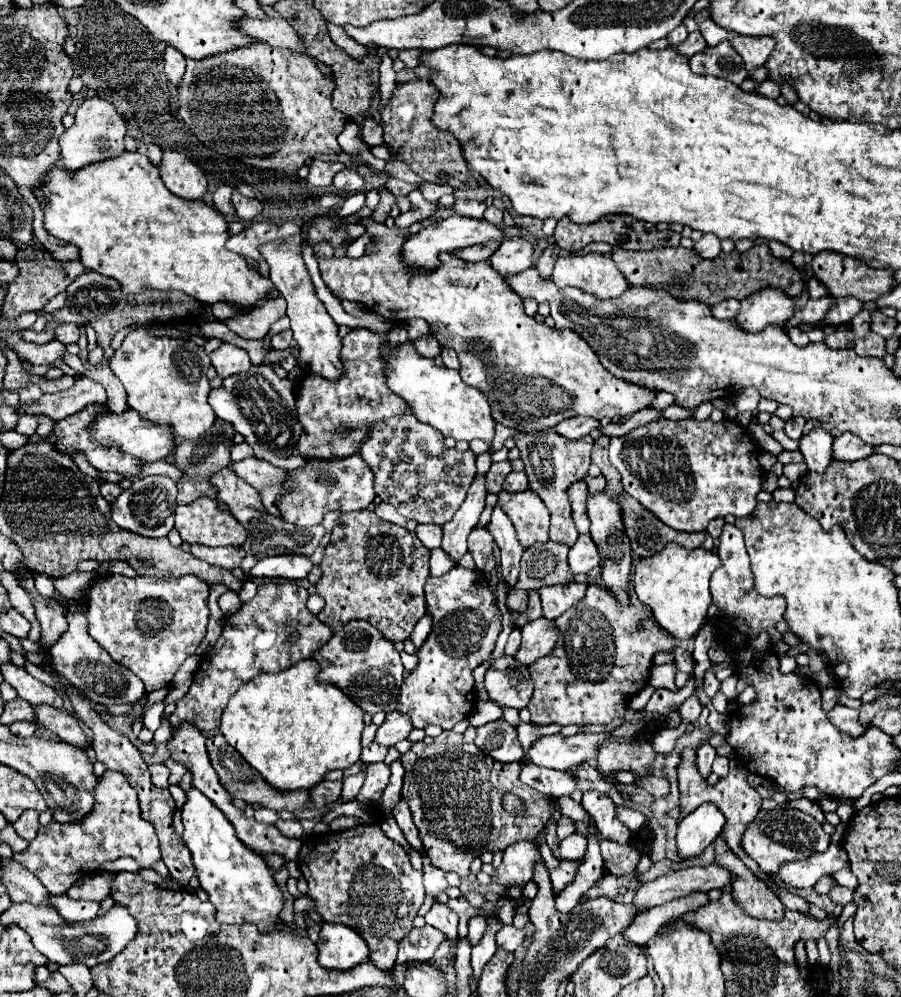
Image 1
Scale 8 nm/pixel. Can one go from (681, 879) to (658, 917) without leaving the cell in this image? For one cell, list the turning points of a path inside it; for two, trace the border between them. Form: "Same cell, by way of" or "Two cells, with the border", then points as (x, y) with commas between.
Two cells, with the border (639, 911), (650, 910), (650, 908), (655, 908), (656, 906), (660, 907), (662, 904), (667, 904), (672, 900), (683, 898), (693, 893), (708, 893)

